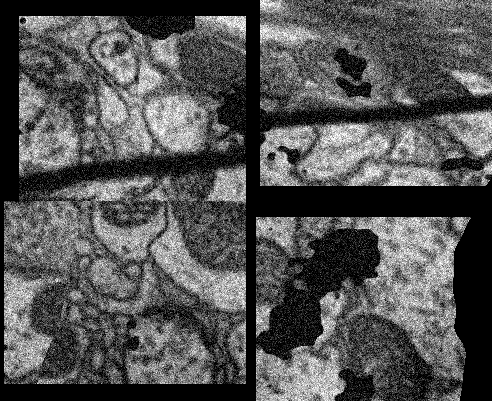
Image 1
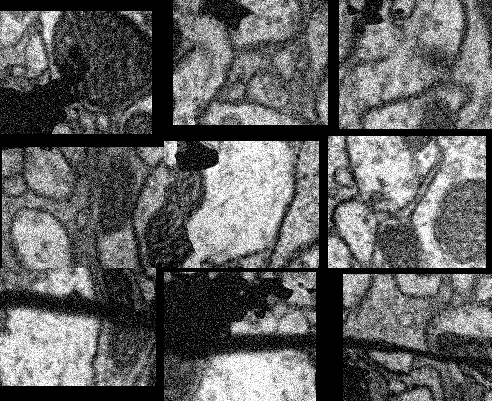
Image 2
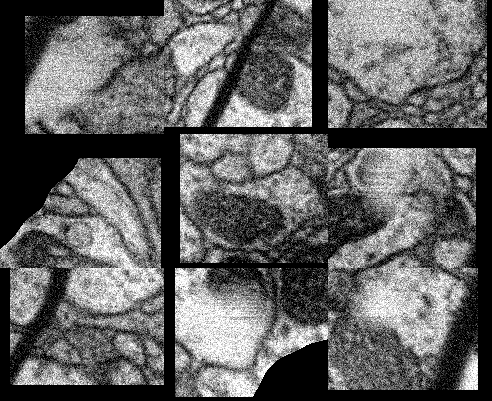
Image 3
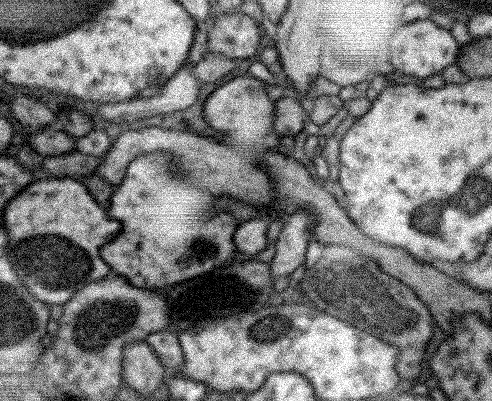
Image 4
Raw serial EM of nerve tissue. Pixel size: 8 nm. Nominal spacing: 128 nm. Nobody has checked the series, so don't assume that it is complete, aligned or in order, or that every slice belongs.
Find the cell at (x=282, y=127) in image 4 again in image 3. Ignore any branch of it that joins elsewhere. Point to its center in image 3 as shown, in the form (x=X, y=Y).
(x=465, y=166)

